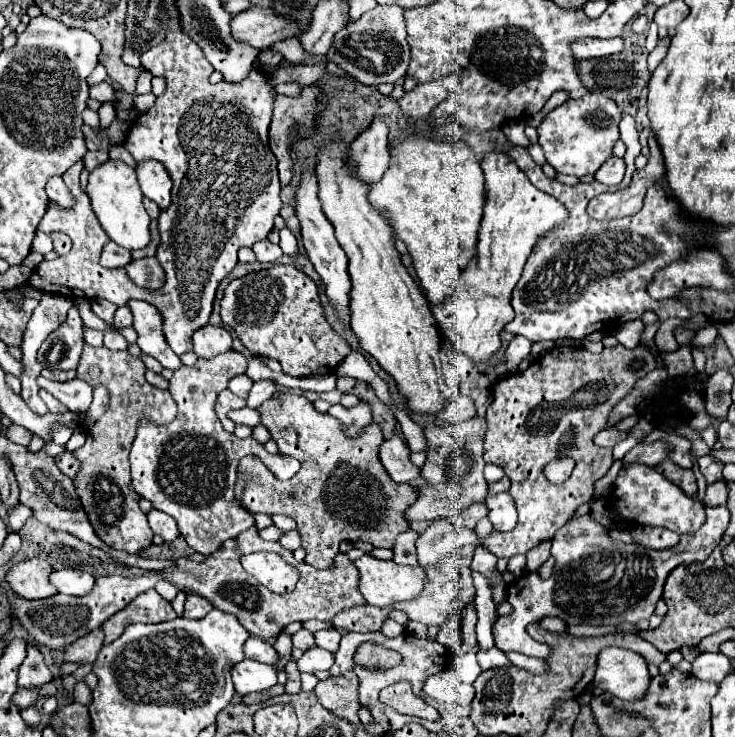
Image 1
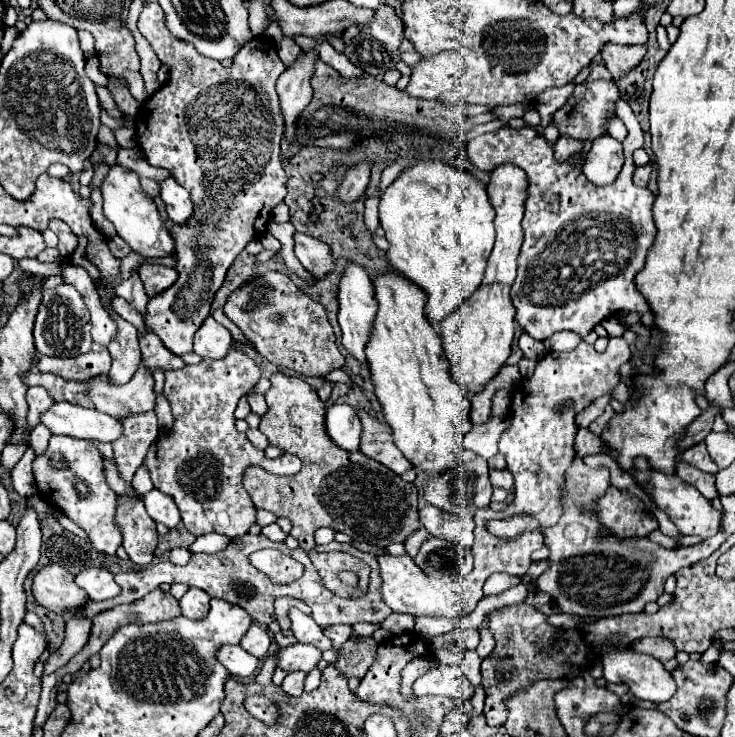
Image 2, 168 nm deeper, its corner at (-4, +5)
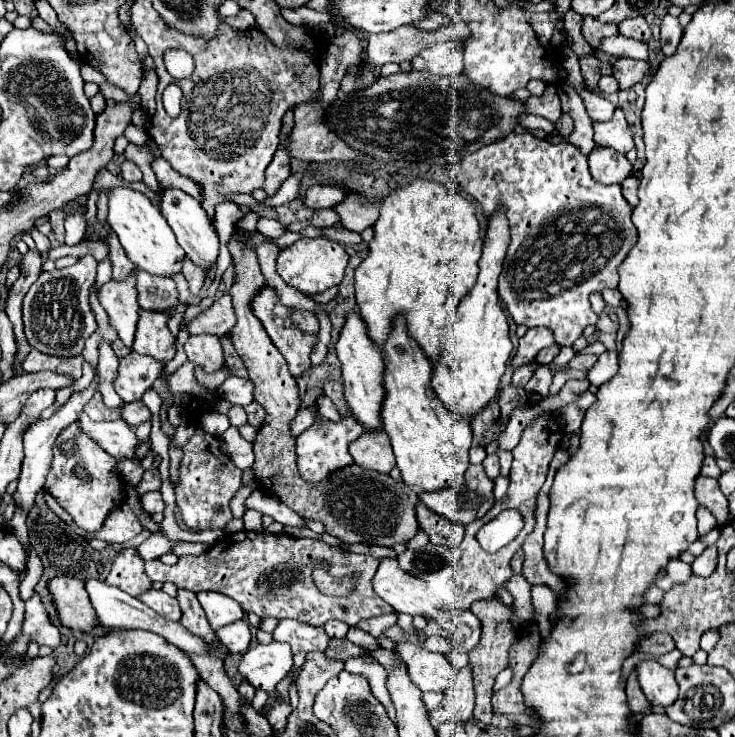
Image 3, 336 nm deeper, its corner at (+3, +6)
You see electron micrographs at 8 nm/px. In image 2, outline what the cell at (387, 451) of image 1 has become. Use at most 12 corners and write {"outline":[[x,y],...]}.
{"outline":[[356,408],[364,428],[360,450],[396,474],[412,470],[392,428]]}

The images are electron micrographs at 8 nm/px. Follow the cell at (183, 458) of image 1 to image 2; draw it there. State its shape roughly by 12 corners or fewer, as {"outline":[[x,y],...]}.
{"outline":[[236,348],[166,372],[174,426],[144,458],[194,536],[256,508],[242,472],[300,472],[234,426],[260,380]]}

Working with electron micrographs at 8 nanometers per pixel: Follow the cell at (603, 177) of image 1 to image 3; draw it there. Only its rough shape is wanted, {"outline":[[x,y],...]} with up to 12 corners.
{"outline":[[609,147],[589,155],[599,183],[623,183],[633,173],[625,155]]}

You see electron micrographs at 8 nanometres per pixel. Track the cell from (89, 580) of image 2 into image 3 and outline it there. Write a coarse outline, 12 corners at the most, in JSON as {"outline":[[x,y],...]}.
{"outline":[[91,579],[103,627],[147,629],[183,651],[225,659],[181,623],[163,619],[119,587]]}

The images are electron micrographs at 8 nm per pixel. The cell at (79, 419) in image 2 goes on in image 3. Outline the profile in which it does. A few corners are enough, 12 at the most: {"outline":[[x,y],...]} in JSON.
{"outline":[[121,419],[79,425],[115,459],[135,459],[141,441]]}

